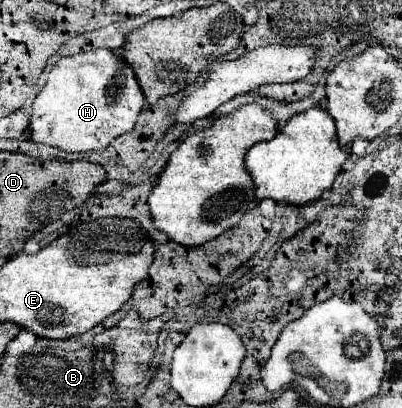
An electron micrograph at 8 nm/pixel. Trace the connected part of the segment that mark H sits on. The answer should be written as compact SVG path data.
M98 48L90 52L80 52L74 56L60 58L48 74L48 82L34 98L30 112L30 140L56 146L64 152L88 152L88 150L106 150L116 136L130 132L136 124L138 114L142 112L146 100L140 92L132 68L114 56L108 48Z

